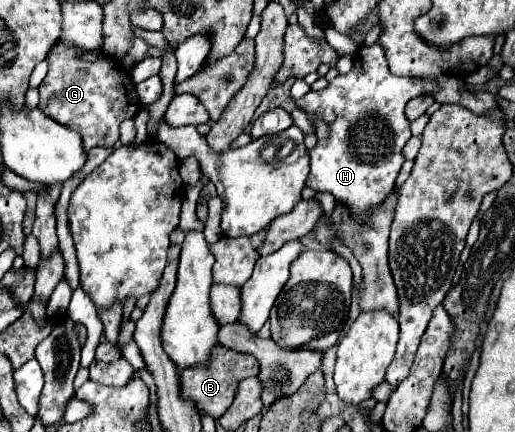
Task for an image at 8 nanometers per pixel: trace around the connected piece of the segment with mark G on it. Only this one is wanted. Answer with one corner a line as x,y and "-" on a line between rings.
58,41
50,49
48,75
38,87
38,109
66,127
80,129
86,151
92,147
114,147
120,137
120,123
132,119
142,107
136,95
136,85
126,85
126,73
122,71
118,61
112,63
102,49
94,51
98,55
96,61
82,61
82,53
82,49
64,45
62,41

